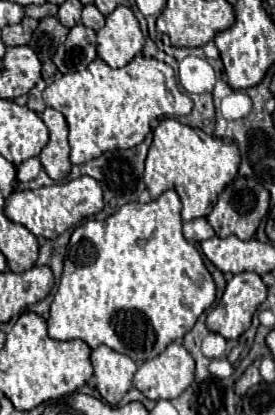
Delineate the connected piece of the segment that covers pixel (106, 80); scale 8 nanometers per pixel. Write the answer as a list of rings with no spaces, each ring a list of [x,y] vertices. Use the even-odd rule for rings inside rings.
[[[137,54],[123,68],[109,68],[95,58],[85,70],[63,74],[43,90],[43,102],[59,110],[69,124],[71,162],[83,164],[107,150],[133,148],[151,132],[151,122],[165,116],[189,114],[193,102],[181,94],[169,64]]]

